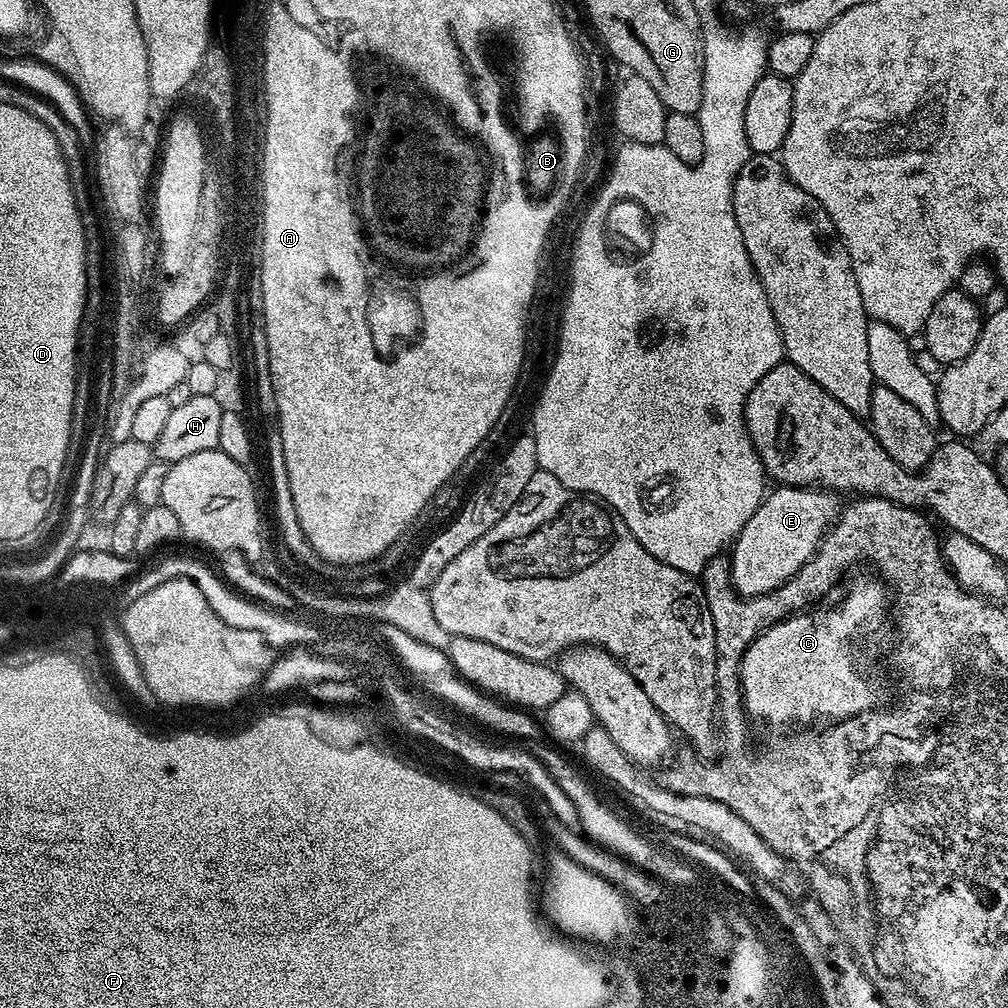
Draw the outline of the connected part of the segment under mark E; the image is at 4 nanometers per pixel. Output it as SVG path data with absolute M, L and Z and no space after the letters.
M787 486L773 489L744 523L730 548L732 587L745 598L765 596L798 574L804 563L816 555L824 533L832 527L842 511L842 504L836 501L839 499L827 490Z

